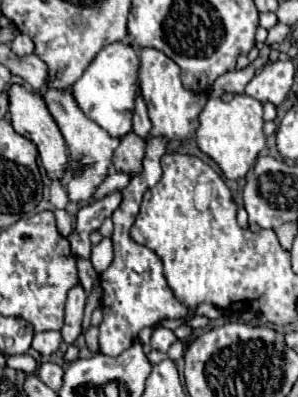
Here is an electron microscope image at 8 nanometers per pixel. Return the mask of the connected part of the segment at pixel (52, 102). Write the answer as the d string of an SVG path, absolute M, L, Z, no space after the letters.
M47 88L39 94L43 96L55 124L59 126L59 130L71 150L71 162L79 164L71 182L67 184L69 198L71 198L71 202L89 202L93 198L93 194L97 192L97 188L101 186L101 182L109 176L109 170L113 166L113 146L117 144L117 140L113 140L103 128L99 128L91 118L87 118L83 114L83 110L75 104L75 98L71 96L69 90Z

